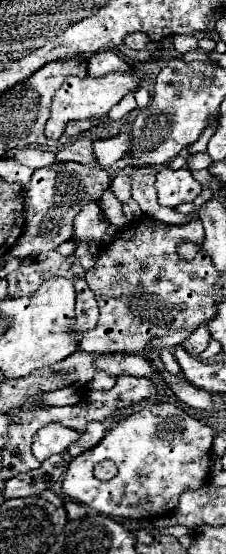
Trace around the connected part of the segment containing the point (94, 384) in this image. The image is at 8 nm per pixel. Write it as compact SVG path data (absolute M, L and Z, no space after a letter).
M98 372L94 376L94 380L90 382L90 388L94 388L94 390L108 390L114 384L116 384L116 376L110 376L108 372Z

